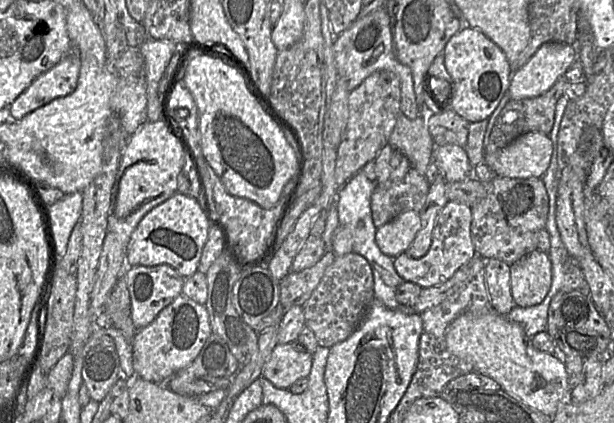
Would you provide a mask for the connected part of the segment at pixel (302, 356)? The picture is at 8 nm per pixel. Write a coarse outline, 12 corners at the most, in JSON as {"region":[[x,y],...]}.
{"region":[[298,341],[278,343],[262,376],[289,389],[309,376],[312,356]]}

